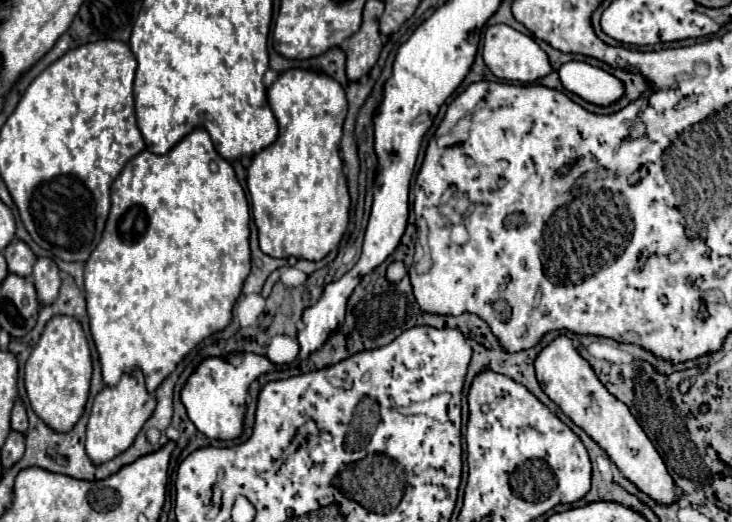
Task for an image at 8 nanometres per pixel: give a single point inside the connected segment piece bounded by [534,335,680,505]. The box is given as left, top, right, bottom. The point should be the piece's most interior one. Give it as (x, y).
(565, 376)

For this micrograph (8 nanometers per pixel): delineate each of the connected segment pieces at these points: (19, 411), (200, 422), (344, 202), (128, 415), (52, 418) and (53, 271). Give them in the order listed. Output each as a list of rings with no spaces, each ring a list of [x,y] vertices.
[[[16,399],[16,403],[14,403],[12,429],[20,431],[20,433],[26,433],[26,429],[28,429],[28,415],[26,415],[26,407],[24,407],[22,399]]]
[[[230,353],[226,357],[206,357],[188,377],[180,391],[180,399],[188,411],[190,421],[210,439],[236,439],[242,433],[246,413],[246,393],[250,383],[262,373],[272,371],[274,365],[256,353]]]
[[[288,69],[268,87],[268,103],[278,119],[278,139],[258,151],[248,167],[248,191],[252,201],[252,215],[258,227],[260,249],[270,257],[300,257],[320,261],[338,247],[350,219],[350,195],[346,177],[342,173],[340,137],[346,117],[344,89],[332,77],[310,69]]]
[[[140,369],[124,373],[122,379],[112,387],[104,387],[94,399],[86,427],[86,453],[92,459],[92,463],[100,465],[104,461],[110,461],[118,453],[126,451],[136,439],[142,425],[146,423],[146,419],[152,415],[154,407],[156,407],[156,397],[148,393]]]
[[[56,315],[44,327],[40,341],[26,361],[26,393],[36,415],[54,431],[66,433],[84,413],[92,377],[92,357],[82,325],[74,317]]]
[[[38,257],[32,273],[34,287],[38,291],[38,299],[46,305],[58,297],[60,289],[60,269],[50,257]]]

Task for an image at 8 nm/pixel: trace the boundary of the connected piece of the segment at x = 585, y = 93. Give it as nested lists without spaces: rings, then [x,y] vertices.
[[[580,61],[564,63],[558,69],[558,75],[564,89],[576,93],[588,103],[610,105],[624,93],[624,87],[616,77],[588,63],[580,63]]]

